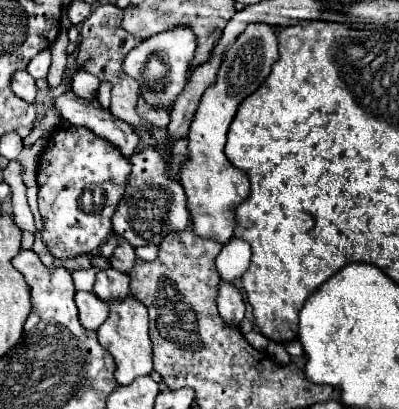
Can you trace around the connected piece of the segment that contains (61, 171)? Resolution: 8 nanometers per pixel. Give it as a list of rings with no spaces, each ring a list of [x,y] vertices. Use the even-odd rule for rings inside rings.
[[[84,127],[56,129],[40,157],[38,205],[44,219],[44,243],[54,257],[96,253],[112,235],[112,217],[126,191],[128,159],[108,141]]]

